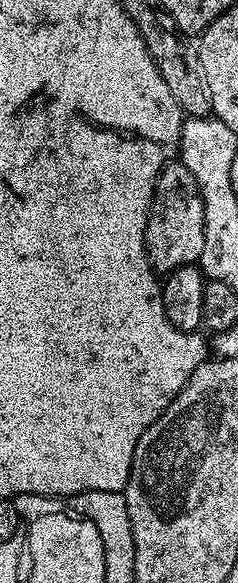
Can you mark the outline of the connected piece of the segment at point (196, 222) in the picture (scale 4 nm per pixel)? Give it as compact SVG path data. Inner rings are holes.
M179 160L167 163L157 178L153 203L145 229L145 253L158 275L168 276L180 266L201 261L203 252L203 200L195 184L195 176Z

